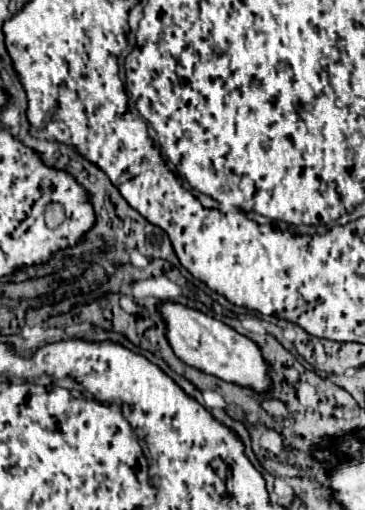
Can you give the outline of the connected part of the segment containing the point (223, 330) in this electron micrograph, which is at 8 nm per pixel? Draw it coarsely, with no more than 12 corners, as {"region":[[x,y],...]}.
{"region":[[176,303],[160,305],[174,353],[264,393],[254,341]]}

